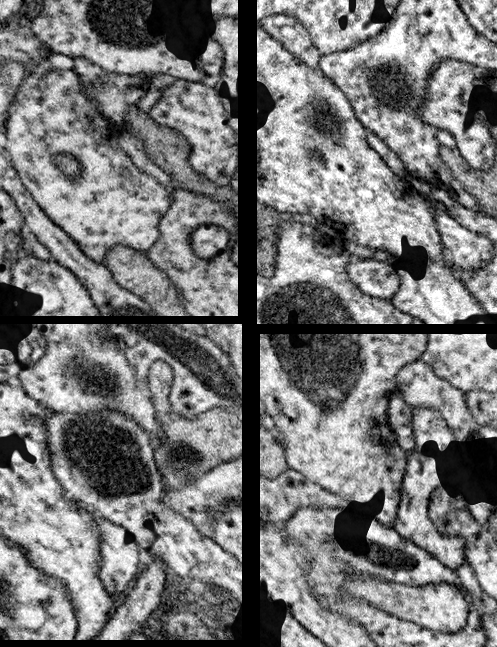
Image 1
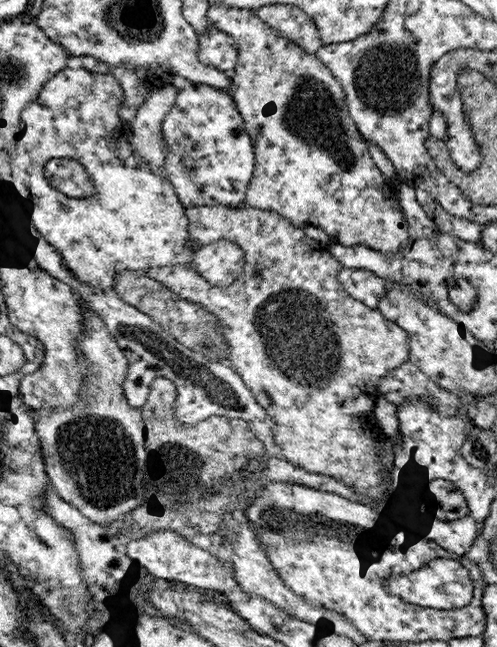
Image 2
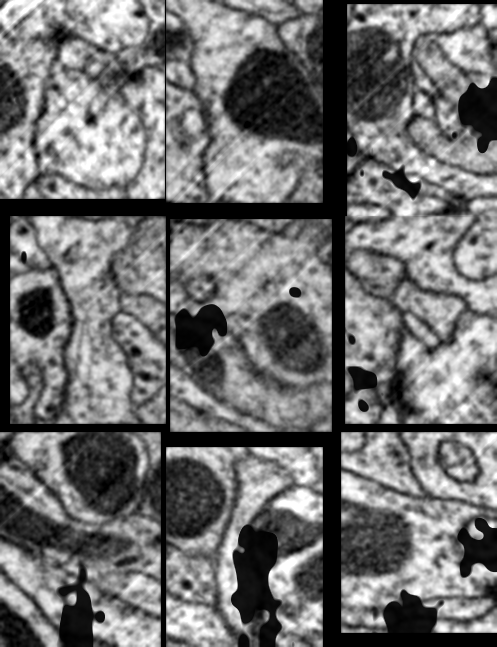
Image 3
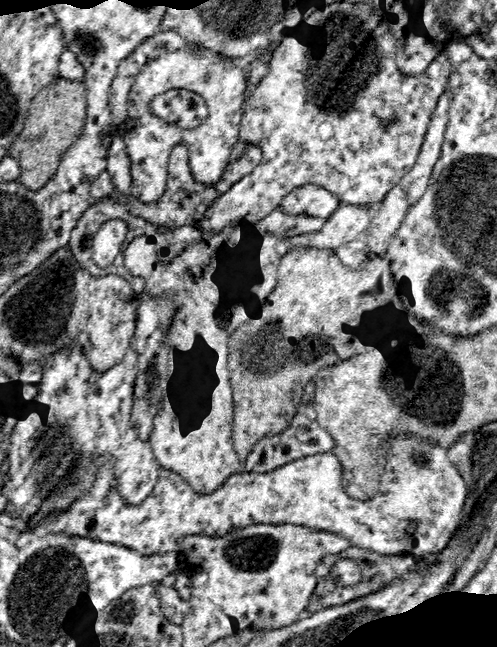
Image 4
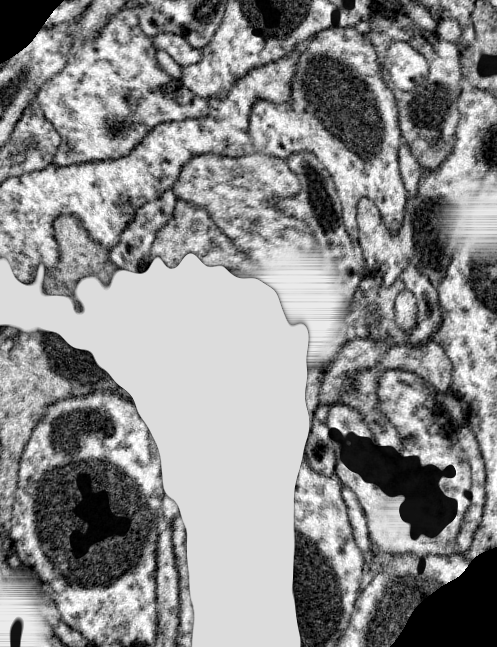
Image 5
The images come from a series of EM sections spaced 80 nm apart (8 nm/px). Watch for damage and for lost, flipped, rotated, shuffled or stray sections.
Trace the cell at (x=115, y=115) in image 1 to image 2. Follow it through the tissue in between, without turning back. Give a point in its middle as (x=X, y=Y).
(x=138, y=83)

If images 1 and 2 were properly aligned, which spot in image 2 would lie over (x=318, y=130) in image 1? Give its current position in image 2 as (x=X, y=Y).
(x=314, y=127)

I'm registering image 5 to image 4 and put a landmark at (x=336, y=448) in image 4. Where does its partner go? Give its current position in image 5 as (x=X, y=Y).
(x=109, y=256)

